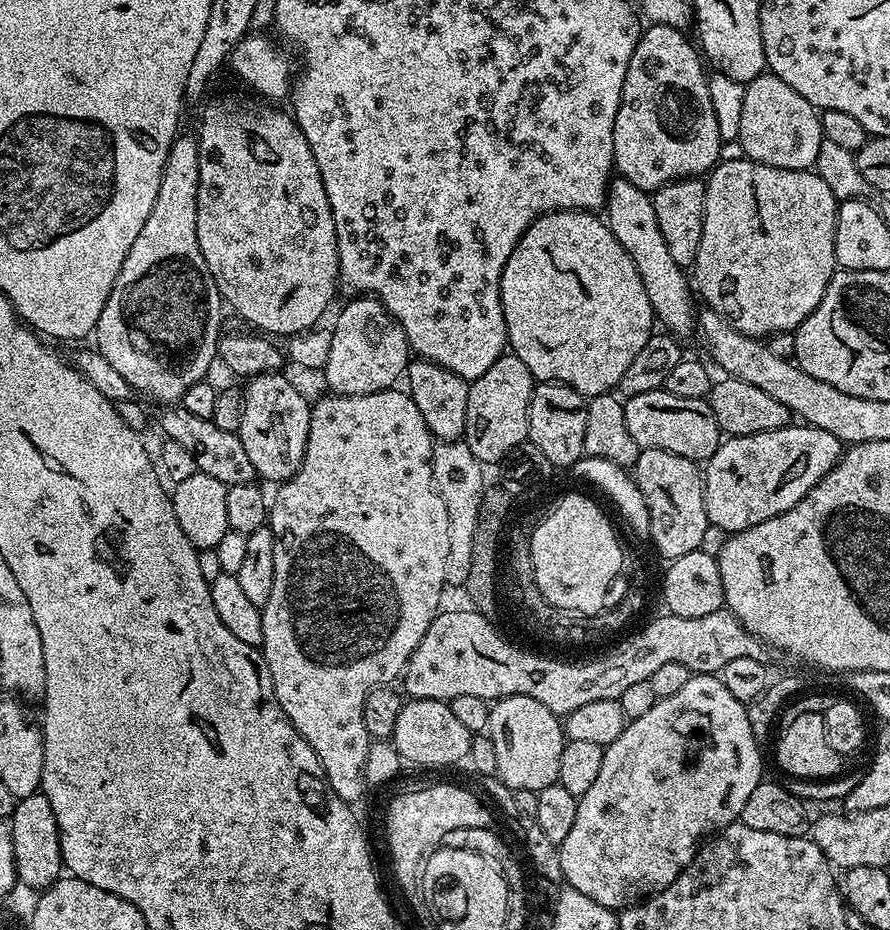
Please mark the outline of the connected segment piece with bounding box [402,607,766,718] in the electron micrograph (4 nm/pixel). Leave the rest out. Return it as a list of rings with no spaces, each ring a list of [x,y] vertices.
[[[722,607],[714,610],[714,614],[702,614],[702,618],[682,618],[671,614],[663,614],[652,620],[641,632],[624,640],[613,652],[600,656],[597,660],[584,660],[581,664],[567,664],[564,660],[547,660],[544,656],[535,656],[532,652],[523,652],[515,648],[506,637],[491,624],[489,617],[483,612],[441,611],[430,622],[422,642],[414,650],[403,670],[403,691],[413,700],[443,700],[445,702],[458,698],[458,694],[474,694],[474,698],[482,698],[489,702],[501,700],[503,696],[525,696],[534,698],[546,706],[555,716],[561,718],[570,715],[589,702],[603,700],[619,700],[620,695],[634,686],[634,682],[649,680],[654,670],[666,666],[666,662],[678,662],[688,668],[692,674],[718,674],[734,658],[758,658],[764,660],[766,645],[763,640],[751,636],[738,622],[734,613]]]

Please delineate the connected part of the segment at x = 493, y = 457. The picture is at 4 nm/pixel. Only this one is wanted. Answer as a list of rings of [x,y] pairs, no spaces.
[[[515,354],[498,357],[486,374],[469,383],[462,443],[481,465],[495,465],[508,456],[514,446],[528,440],[528,415],[536,386],[537,381],[533,380],[526,362],[522,362],[522,358]]]

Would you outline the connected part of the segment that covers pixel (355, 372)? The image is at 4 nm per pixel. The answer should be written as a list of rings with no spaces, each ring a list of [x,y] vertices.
[[[371,296],[352,298],[347,303],[336,316],[336,325],[330,328],[330,358],[326,358],[326,366],[322,370],[322,376],[328,383],[327,391],[337,396],[361,396],[397,387],[396,379],[407,373],[410,363],[408,339],[402,326],[380,305],[380,301]]]

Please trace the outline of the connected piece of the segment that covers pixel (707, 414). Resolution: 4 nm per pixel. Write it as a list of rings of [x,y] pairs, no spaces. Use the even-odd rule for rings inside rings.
[[[663,388],[650,390],[646,394],[634,394],[623,401],[626,414],[626,430],[643,450],[666,450],[682,458],[707,462],[722,443],[722,433],[714,410],[710,410],[707,399],[677,398]]]

